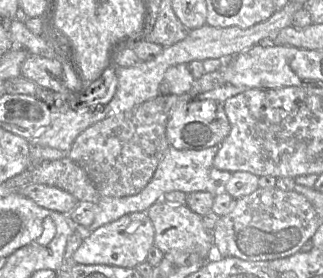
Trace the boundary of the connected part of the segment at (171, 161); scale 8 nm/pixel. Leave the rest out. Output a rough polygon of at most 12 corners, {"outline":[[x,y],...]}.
{"outline":[[170,145],[142,191],[100,197],[84,234],[125,214],[146,212],[170,191],[217,195],[211,178],[220,145]]}

